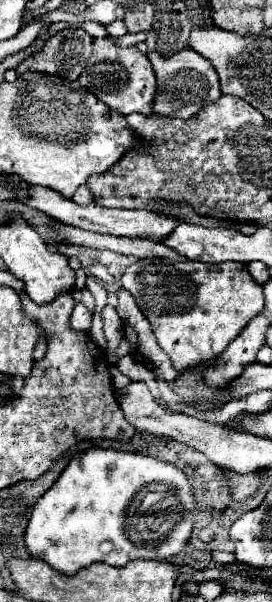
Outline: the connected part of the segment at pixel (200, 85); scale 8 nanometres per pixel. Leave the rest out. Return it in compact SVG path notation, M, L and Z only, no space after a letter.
M182 50L176 52L172 58L164 58L158 52L148 54L156 78L158 78L158 92L156 92L156 104L154 104L154 114L164 114L172 118L190 118L194 116L200 108L216 102L222 92L218 84L218 74L210 60L200 56L194 50Z

